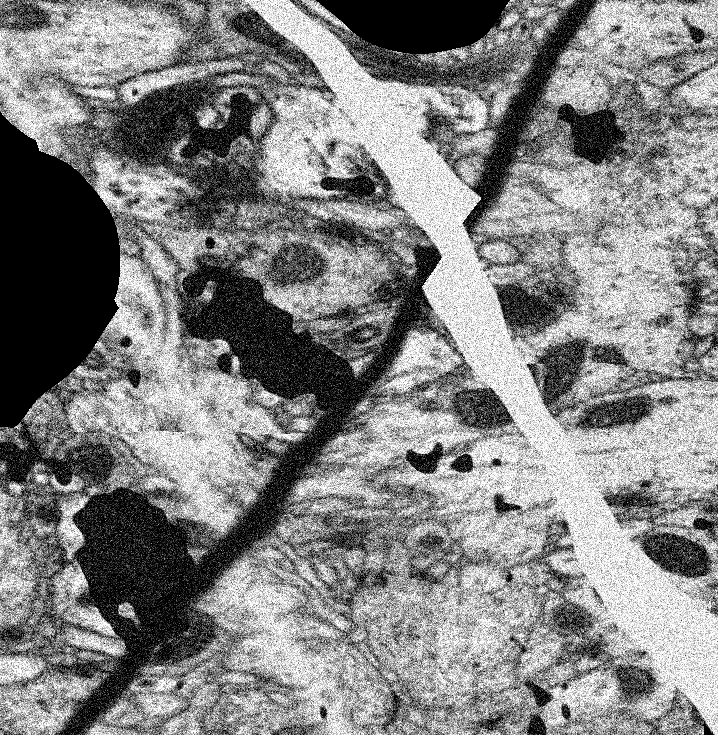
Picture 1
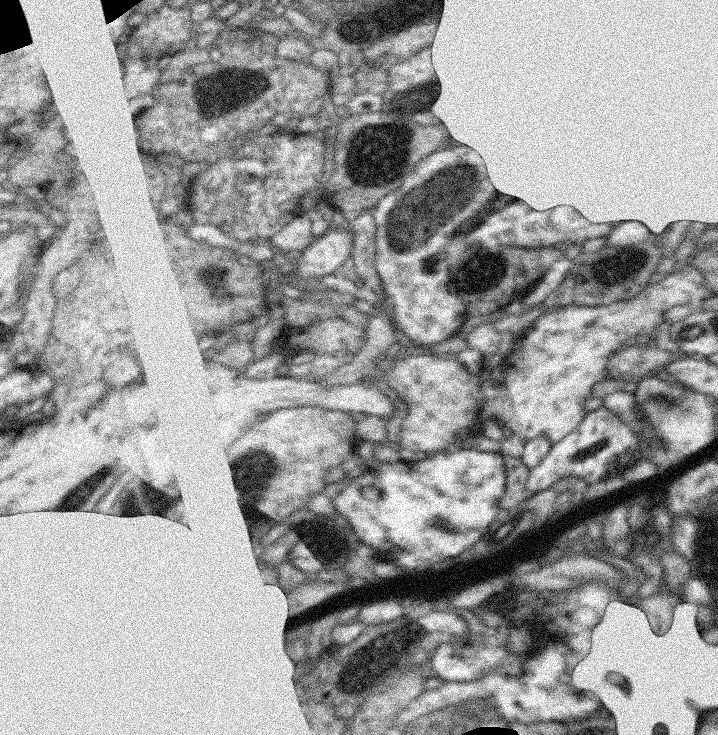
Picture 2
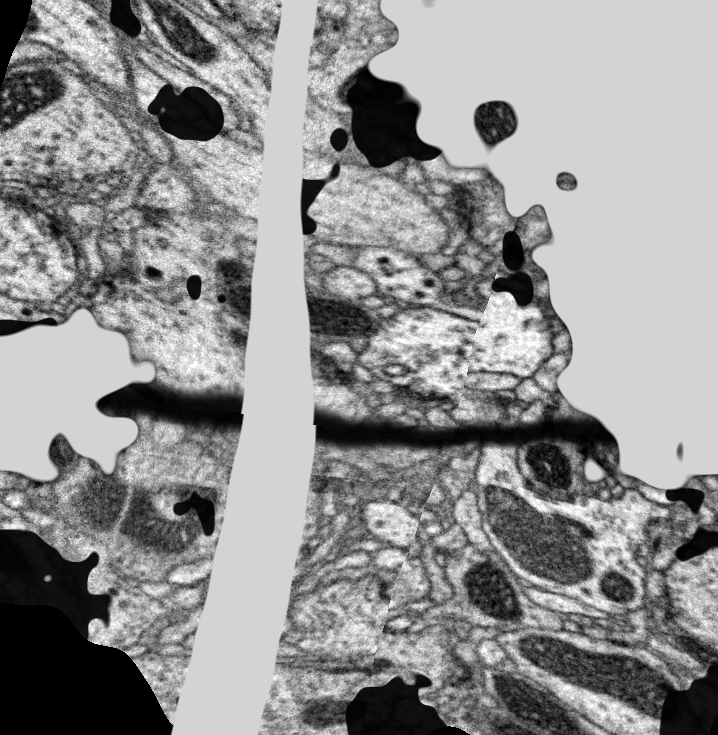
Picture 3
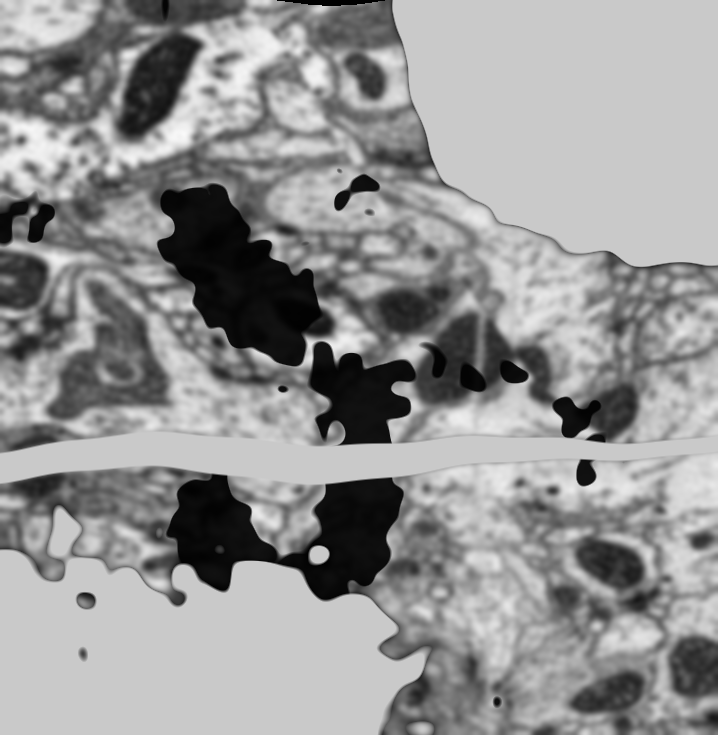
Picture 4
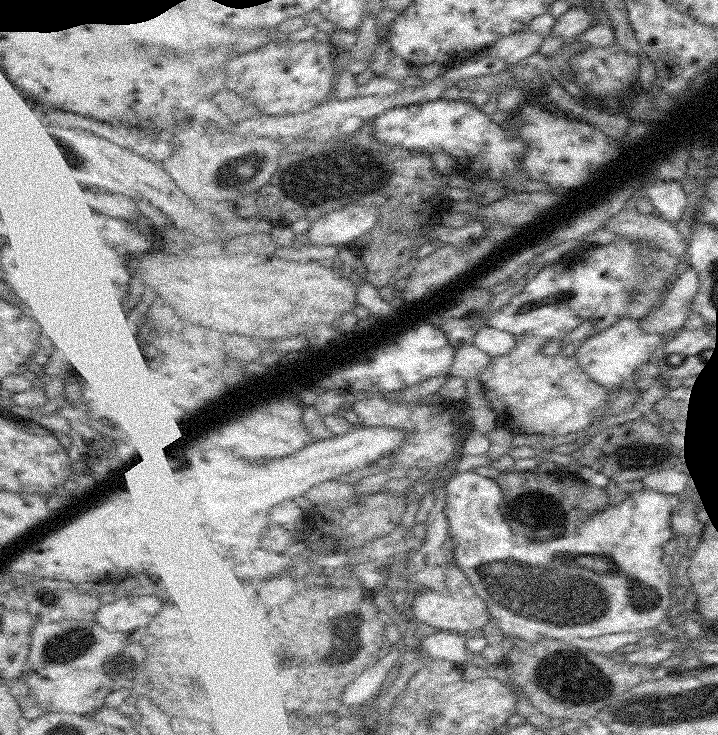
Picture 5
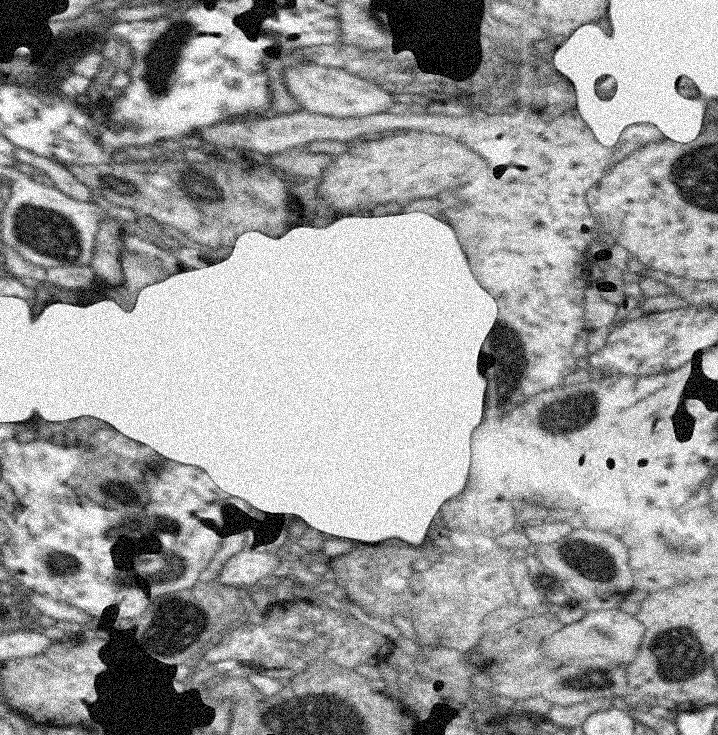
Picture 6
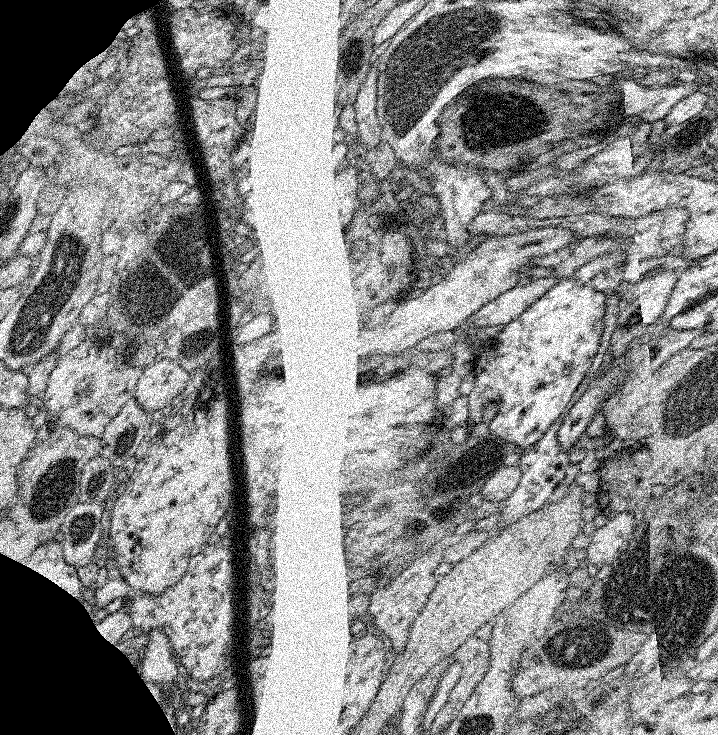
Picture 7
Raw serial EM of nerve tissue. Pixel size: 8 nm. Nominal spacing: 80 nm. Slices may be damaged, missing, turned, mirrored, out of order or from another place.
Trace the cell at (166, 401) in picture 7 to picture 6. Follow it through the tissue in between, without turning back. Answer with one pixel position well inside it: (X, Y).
(545, 533)

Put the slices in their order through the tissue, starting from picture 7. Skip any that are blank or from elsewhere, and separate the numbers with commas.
7, 3, 5, 2, 1, 6, 4

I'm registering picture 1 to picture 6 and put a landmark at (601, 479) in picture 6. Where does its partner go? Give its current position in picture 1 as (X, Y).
(670, 461)

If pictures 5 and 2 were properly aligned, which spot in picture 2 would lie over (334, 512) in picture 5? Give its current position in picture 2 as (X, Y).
(306, 353)

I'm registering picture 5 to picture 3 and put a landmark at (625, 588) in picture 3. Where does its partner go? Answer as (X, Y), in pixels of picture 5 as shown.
(655, 599)

